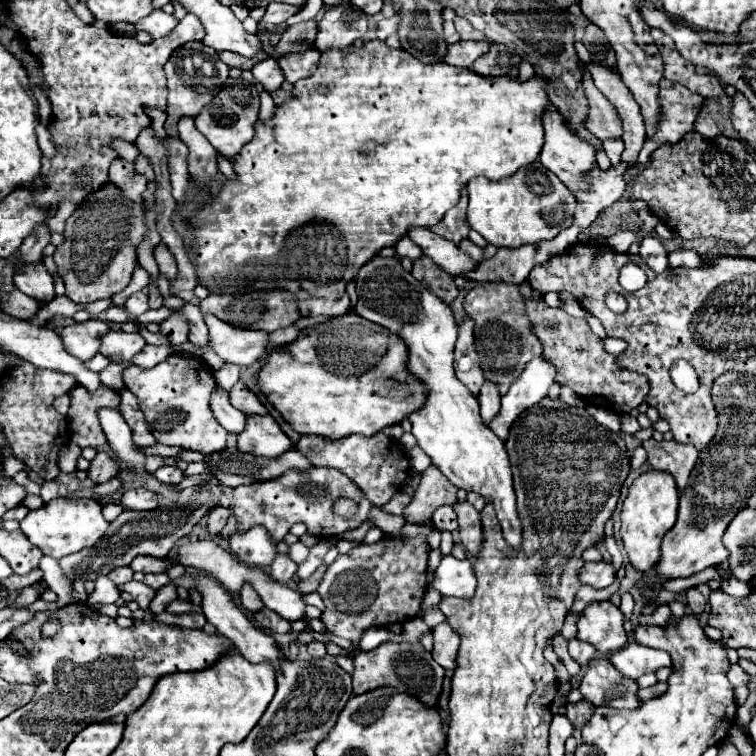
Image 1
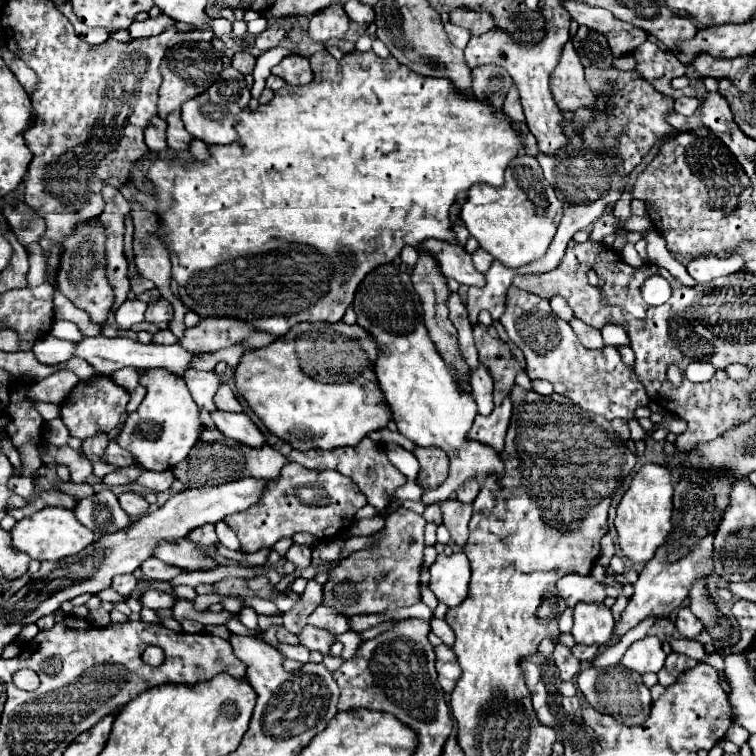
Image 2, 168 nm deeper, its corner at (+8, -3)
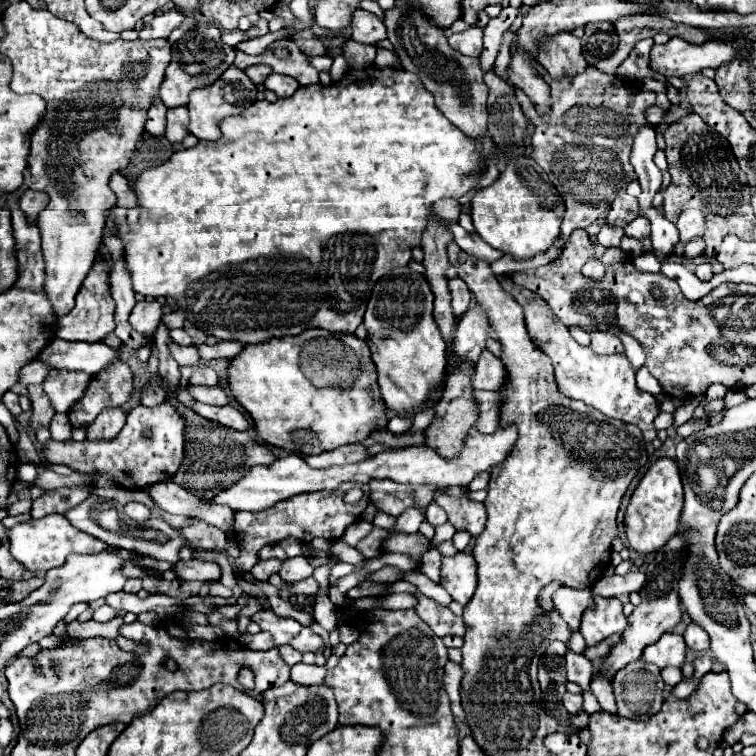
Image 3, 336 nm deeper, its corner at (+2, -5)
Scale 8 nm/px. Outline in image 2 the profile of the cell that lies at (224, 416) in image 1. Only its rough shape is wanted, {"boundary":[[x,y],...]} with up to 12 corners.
{"boundary":[[214,372],[182,374],[194,402],[212,412],[220,378]]}

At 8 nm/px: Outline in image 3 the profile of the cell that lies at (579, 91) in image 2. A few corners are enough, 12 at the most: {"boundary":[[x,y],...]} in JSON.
{"boundary":[[572,34],[546,40],[538,62],[552,78],[586,70],[580,40]]}

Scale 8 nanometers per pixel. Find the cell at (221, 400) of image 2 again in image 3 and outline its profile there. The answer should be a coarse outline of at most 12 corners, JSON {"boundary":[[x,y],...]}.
{"boundary":[[188,386],[190,394],[210,406],[228,406],[220,386]]}

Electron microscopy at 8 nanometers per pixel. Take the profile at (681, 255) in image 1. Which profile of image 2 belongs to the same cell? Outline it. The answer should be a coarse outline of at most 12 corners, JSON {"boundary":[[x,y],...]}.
{"boundary":[[698,256],[686,268],[706,284],[742,270],[742,258]]}

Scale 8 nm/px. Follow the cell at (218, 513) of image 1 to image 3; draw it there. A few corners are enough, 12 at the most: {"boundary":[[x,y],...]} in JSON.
{"boundary":[[202,520],[180,530],[190,548],[226,548],[226,534]]}

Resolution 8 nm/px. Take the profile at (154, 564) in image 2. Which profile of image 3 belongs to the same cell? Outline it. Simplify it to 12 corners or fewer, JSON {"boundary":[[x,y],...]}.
{"boundary":[[180,560],[172,572],[178,580],[218,580],[216,562]]}

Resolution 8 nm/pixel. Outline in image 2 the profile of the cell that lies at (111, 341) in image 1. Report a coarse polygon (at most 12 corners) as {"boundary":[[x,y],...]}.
{"boundary":[[116,336],[76,342],[74,356],[96,372],[166,368],[184,374],[192,358],[180,344],[140,344]]}

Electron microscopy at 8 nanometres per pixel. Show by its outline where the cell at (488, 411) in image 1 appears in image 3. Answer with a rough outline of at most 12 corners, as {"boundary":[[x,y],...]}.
{"boundary":[[484,350],[472,378],[474,390],[502,390],[504,364]]}

